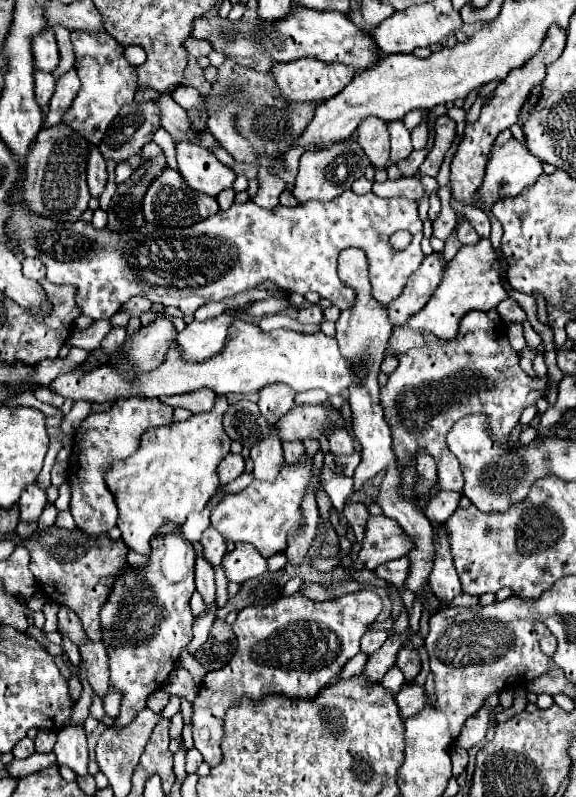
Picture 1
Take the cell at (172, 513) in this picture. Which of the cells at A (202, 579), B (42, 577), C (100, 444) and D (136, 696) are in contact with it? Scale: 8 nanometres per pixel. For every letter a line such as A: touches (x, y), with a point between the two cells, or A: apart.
A: apart
B: touches (124, 543)
C: touches (126, 458)
D: touches (149, 544)

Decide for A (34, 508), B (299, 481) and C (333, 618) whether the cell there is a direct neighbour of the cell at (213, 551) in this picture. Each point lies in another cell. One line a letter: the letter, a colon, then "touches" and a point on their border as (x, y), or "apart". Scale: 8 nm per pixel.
A: apart
B: touches (217, 531)
C: apart

